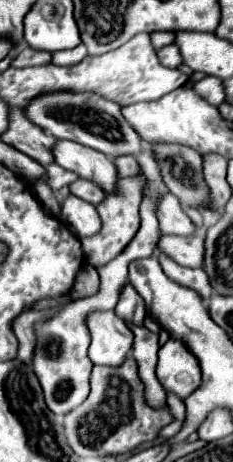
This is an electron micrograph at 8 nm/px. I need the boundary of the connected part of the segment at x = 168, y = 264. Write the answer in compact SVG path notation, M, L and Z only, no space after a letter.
M157 253L157 259L159 259L159 263L161 263L161 267L163 267L163 271L165 271L165 275L169 279L177 281L179 285L185 285L185 287L197 291L203 299L209 299L211 297L213 289L211 289L209 279L207 279L207 275L205 275L203 269L187 269L187 267L181 267L171 257L167 257L165 253Z

